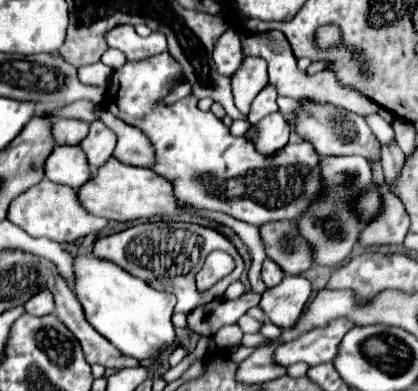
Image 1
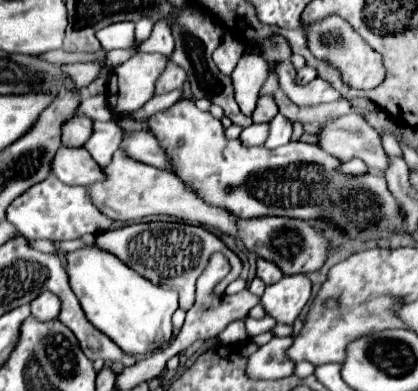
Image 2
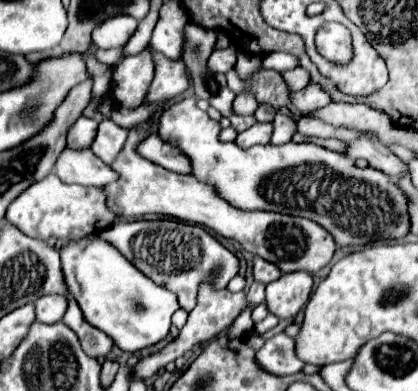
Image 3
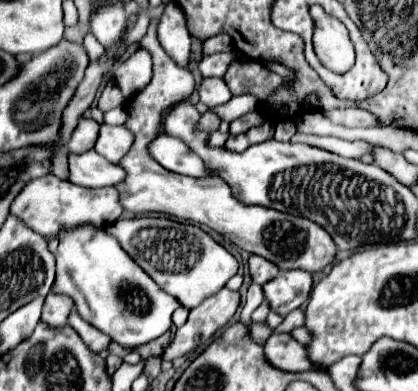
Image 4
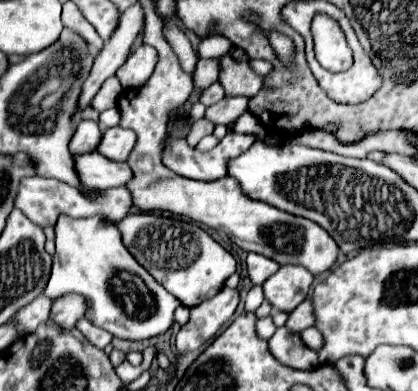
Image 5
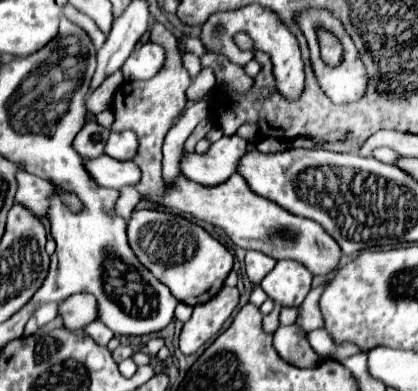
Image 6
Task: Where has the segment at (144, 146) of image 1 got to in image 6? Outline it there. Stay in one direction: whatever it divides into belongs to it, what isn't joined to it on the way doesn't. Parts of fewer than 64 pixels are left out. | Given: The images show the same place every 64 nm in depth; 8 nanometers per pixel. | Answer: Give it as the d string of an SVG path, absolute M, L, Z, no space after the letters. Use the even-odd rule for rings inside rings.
M238 134L222 136L206 154L184 154L180 160L180 172L198 184L218 186L238 170L238 162L246 150L248 142Z

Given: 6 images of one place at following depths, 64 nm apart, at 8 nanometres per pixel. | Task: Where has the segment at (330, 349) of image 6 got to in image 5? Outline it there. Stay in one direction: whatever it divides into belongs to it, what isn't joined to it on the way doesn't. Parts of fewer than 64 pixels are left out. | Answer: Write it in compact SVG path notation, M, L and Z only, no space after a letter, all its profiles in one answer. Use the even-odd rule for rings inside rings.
M308 328L302 332L302 340L306 346L310 346L312 350L320 350L324 346L324 336L318 332L318 328Z

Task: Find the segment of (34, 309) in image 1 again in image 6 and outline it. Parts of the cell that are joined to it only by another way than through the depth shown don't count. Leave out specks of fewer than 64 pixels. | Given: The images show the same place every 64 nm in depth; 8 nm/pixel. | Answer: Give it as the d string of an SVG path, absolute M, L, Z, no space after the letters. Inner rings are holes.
M76 294L60 304L60 316L68 330L82 330L98 318L98 302L92 294Z

